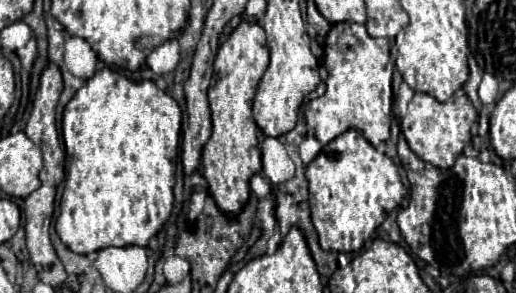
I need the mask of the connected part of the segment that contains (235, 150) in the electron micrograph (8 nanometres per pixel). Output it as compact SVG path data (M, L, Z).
M242 21L238 29L220 45L216 55L208 91L212 137L202 149L202 175L206 177L208 191L214 201L218 201L218 209L222 209L222 213L242 213L242 205L246 205L250 197L250 177L262 169L262 151L258 145L264 141L264 133L250 115L256 87L268 67L268 61L270 57L264 29L252 21Z

